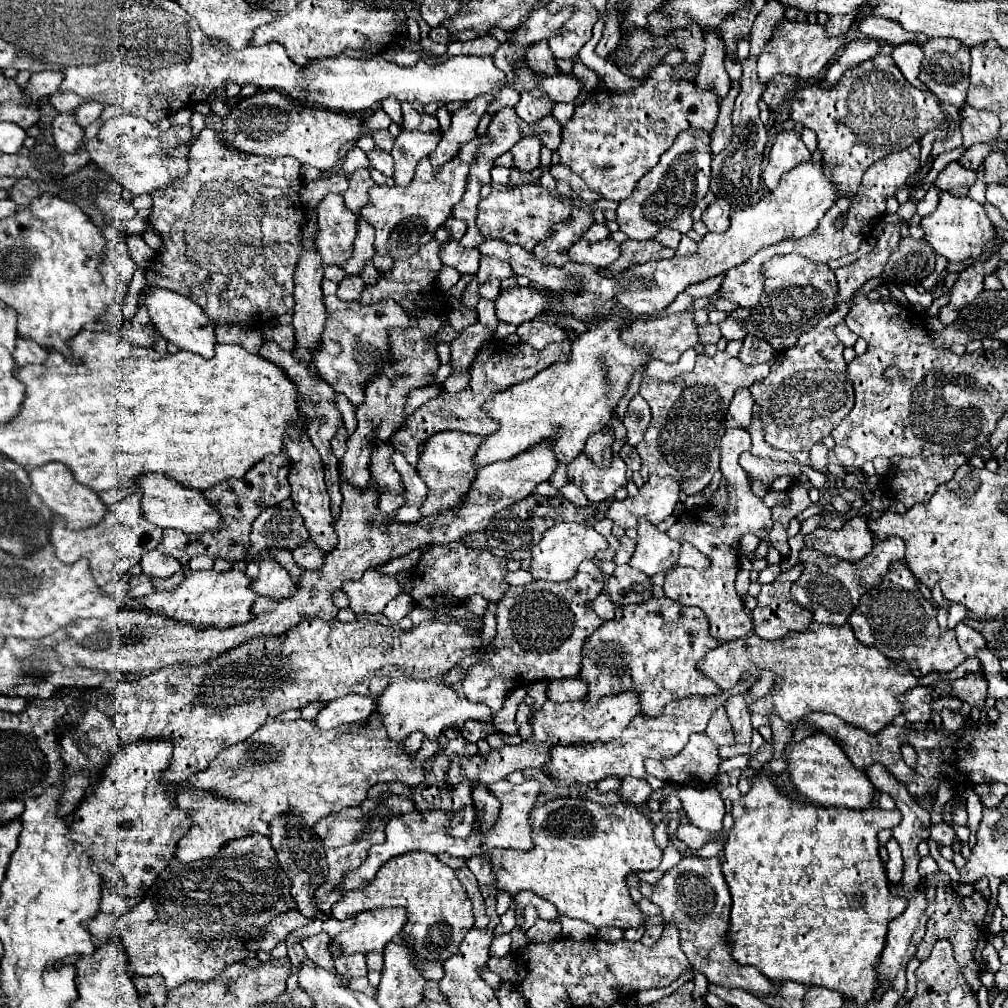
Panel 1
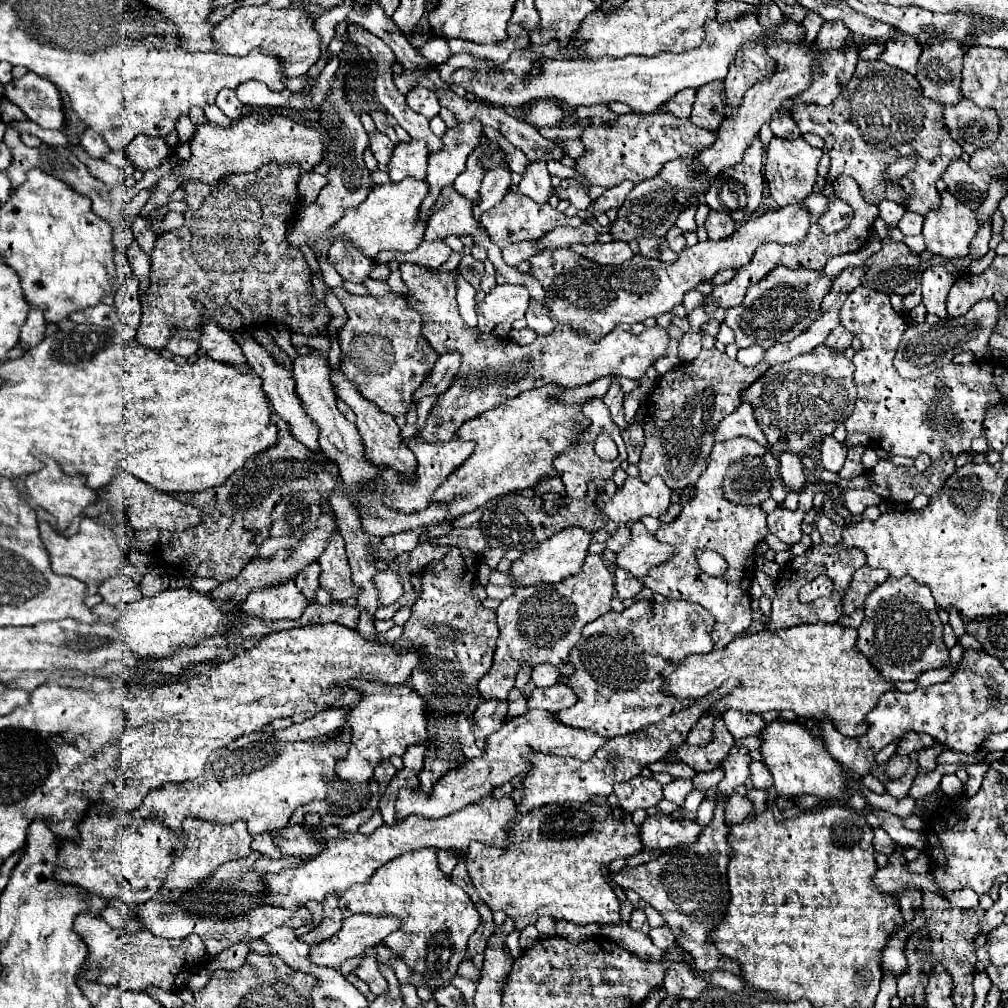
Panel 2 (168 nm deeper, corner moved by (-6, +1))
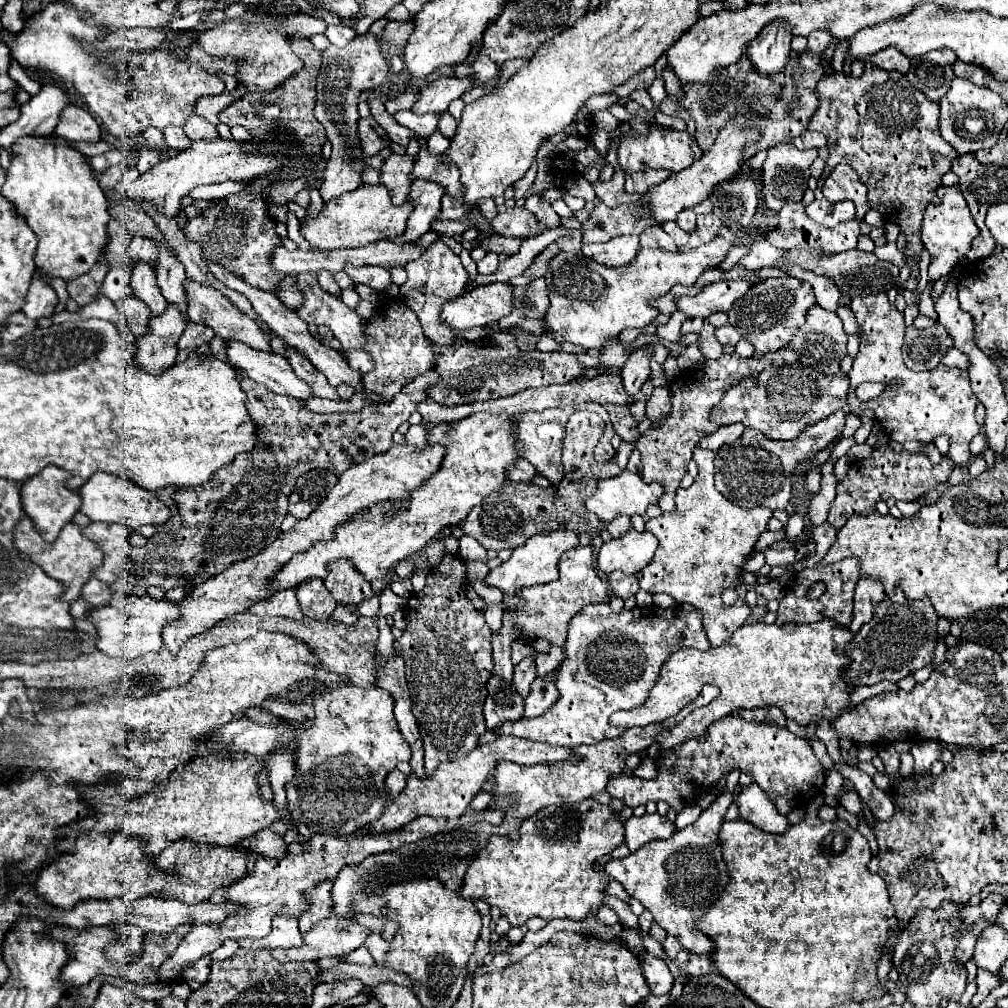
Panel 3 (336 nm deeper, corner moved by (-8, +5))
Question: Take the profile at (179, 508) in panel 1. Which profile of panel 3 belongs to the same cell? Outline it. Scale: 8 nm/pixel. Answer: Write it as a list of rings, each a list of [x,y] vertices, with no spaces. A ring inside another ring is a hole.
[[[96,472],[84,488],[78,488],[78,494],[82,498],[80,512],[86,514],[92,522],[120,522],[130,530],[138,530],[144,524],[164,524],[172,514],[170,508],[158,500],[158,496],[150,490],[140,490],[136,484],[126,482],[118,478],[116,474],[106,474],[106,472]]]

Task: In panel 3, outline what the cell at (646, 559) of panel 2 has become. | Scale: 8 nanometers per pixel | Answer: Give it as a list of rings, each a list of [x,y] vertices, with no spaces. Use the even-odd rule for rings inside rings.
[[[630,528],[622,538],[612,538],[604,542],[598,552],[598,570],[602,574],[610,574],[614,570],[632,576],[642,570],[642,566],[650,564],[658,542],[650,532],[638,532]]]

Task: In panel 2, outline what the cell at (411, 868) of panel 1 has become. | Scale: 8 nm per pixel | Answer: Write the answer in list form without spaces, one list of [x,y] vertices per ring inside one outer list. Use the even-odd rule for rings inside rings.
[[[424,848],[402,854],[378,868],[370,882],[350,886],[339,898],[343,918],[354,914],[392,914],[402,918],[402,928],[390,934],[384,944],[400,954],[412,970],[426,970],[426,986],[430,990],[448,986],[448,980],[464,960],[468,938],[480,926],[474,902],[440,870],[436,852],[436,848]]]

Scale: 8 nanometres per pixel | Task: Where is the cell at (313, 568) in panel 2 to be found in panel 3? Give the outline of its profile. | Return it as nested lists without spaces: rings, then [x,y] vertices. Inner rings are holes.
[[[322,580],[304,582],[298,588],[296,598],[298,598],[302,614],[306,618],[312,618],[312,620],[326,620],[326,618],[330,618],[330,614],[336,608],[336,602],[330,596],[330,592],[326,590]]]

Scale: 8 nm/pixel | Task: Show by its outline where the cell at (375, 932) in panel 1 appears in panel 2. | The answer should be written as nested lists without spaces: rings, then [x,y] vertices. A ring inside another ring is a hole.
[[[356,914],[356,916],[348,916],[342,922],[340,932],[336,932],[332,938],[320,942],[318,946],[310,948],[310,960],[318,966],[330,966],[330,968],[338,968],[342,962],[362,954],[364,948],[368,946],[378,946],[382,944],[382,940],[396,932],[400,928],[400,920],[396,916],[386,916],[386,914]]]

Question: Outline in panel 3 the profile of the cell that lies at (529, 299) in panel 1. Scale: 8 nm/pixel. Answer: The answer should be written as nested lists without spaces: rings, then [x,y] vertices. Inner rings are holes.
[[[488,284],[478,286],[472,290],[466,290],[458,298],[446,302],[442,308],[442,322],[448,322],[448,326],[456,332],[464,332],[466,328],[474,326],[488,326],[512,312],[512,286],[510,284]]]

